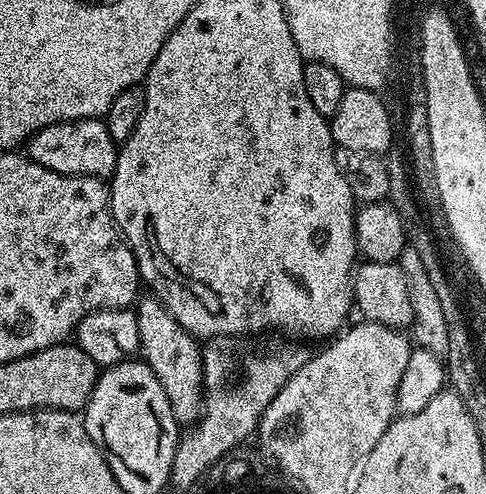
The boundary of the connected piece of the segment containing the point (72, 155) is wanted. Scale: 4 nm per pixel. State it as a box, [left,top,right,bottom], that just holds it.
[27,118,119,181]

